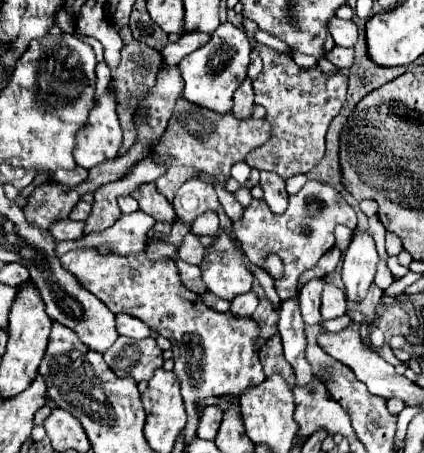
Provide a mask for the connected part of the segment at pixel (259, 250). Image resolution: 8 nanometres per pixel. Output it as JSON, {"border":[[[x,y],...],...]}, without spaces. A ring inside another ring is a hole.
{"border":[[[310,179],[296,195],[288,197],[288,209],[282,215],[270,211],[264,199],[252,199],[252,203],[244,209],[242,219],[234,223],[234,235],[242,243],[248,259],[262,265],[262,259],[268,251],[274,251],[284,261],[284,275],[276,279],[276,293],[280,299],[294,297],[298,291],[300,275],[312,269],[318,259],[334,247],[334,227],[346,225],[356,227],[356,213],[346,203],[342,193],[324,181]]]}

